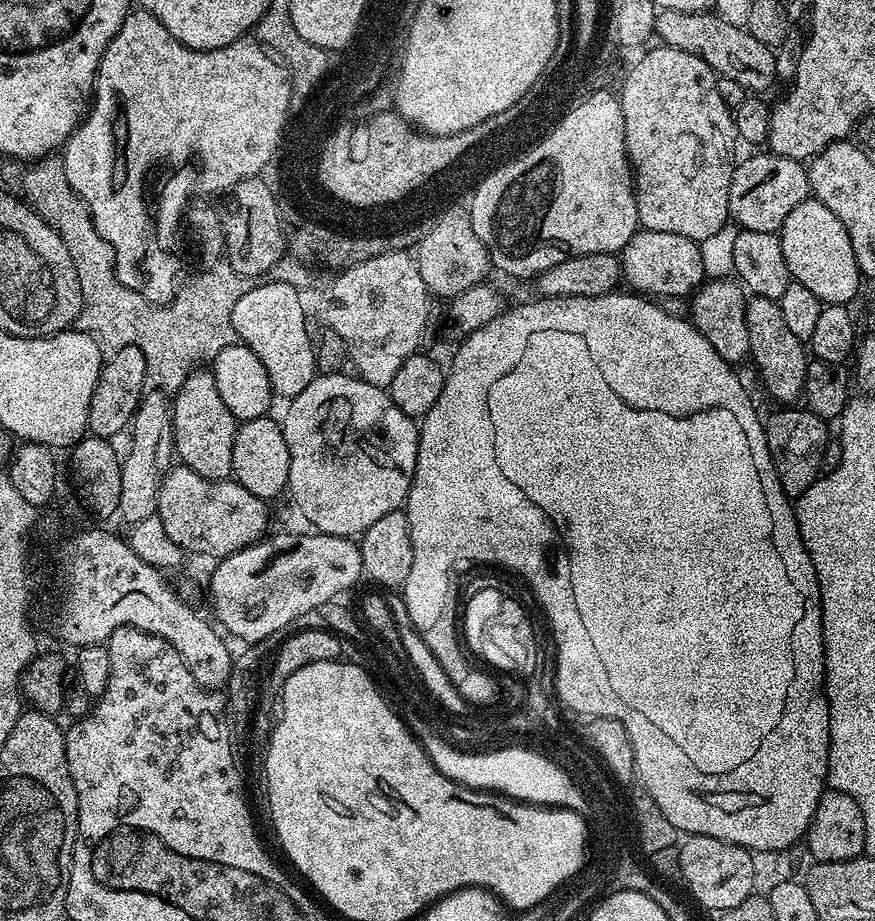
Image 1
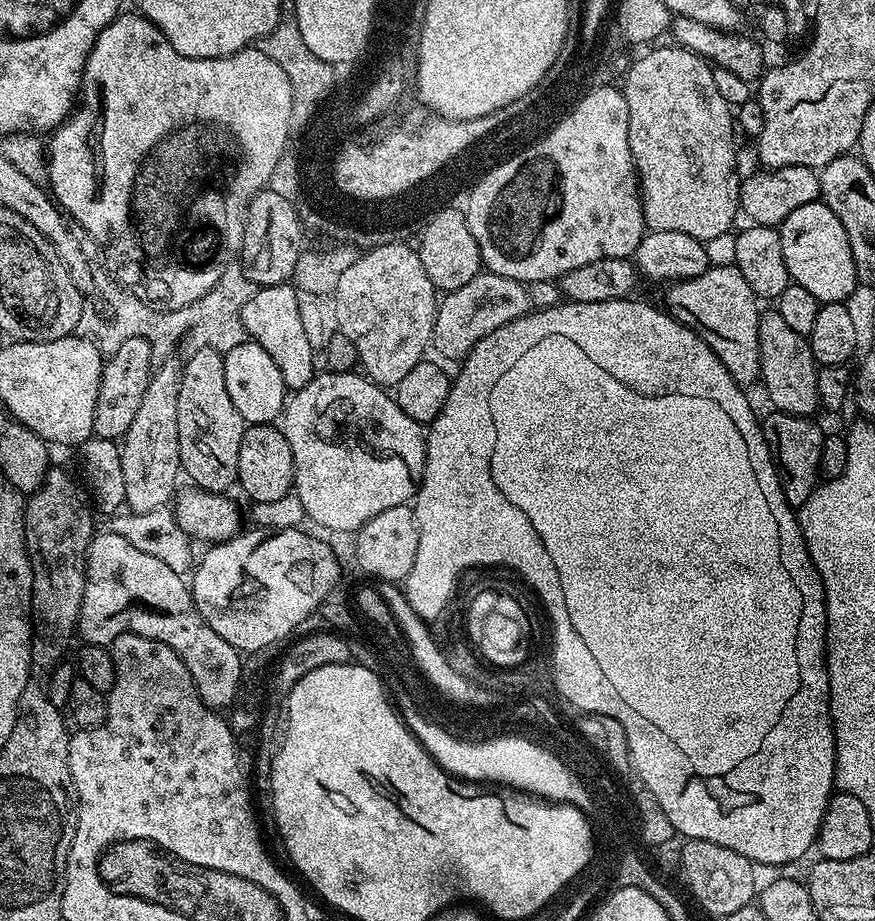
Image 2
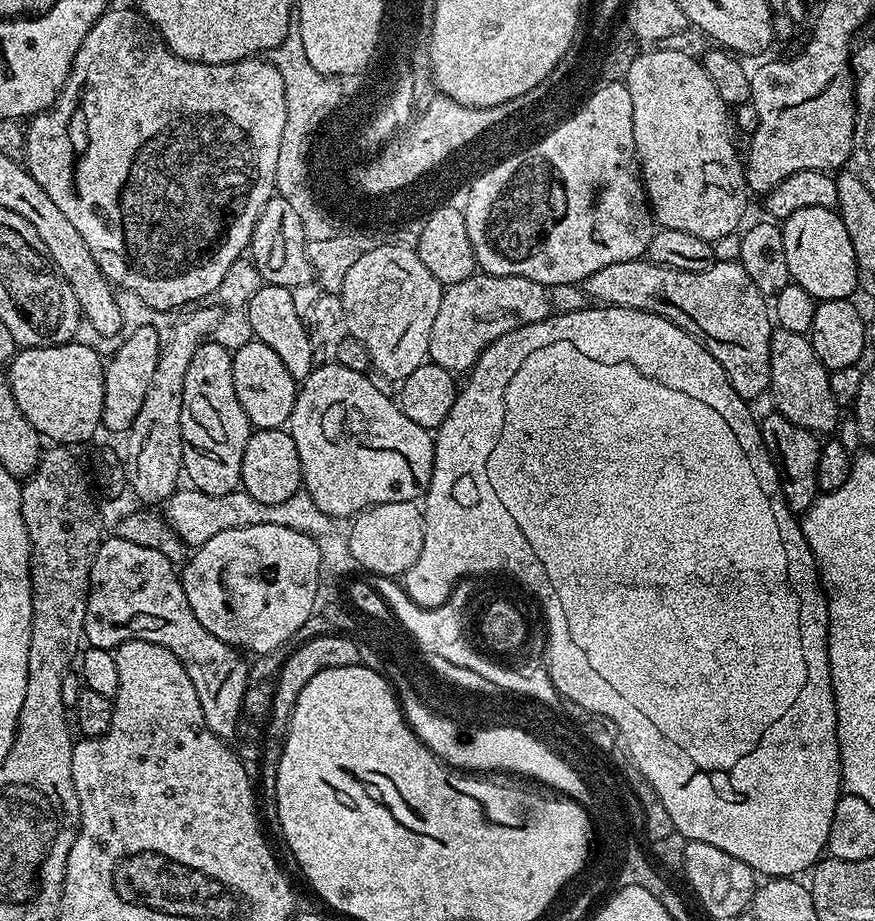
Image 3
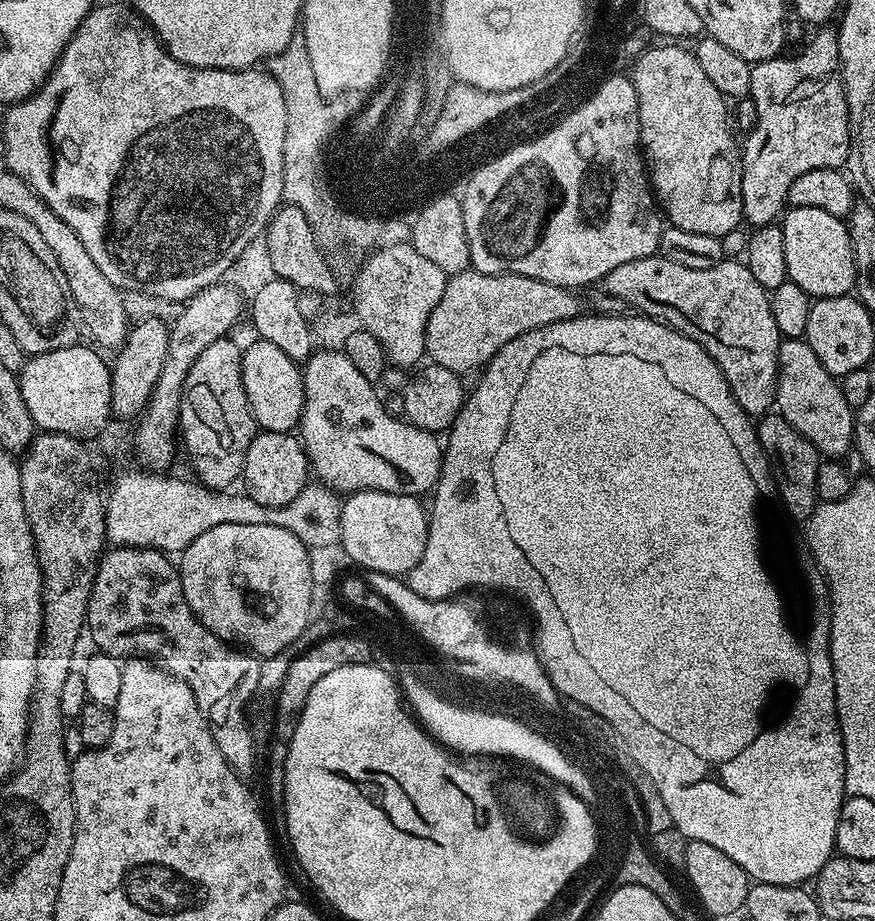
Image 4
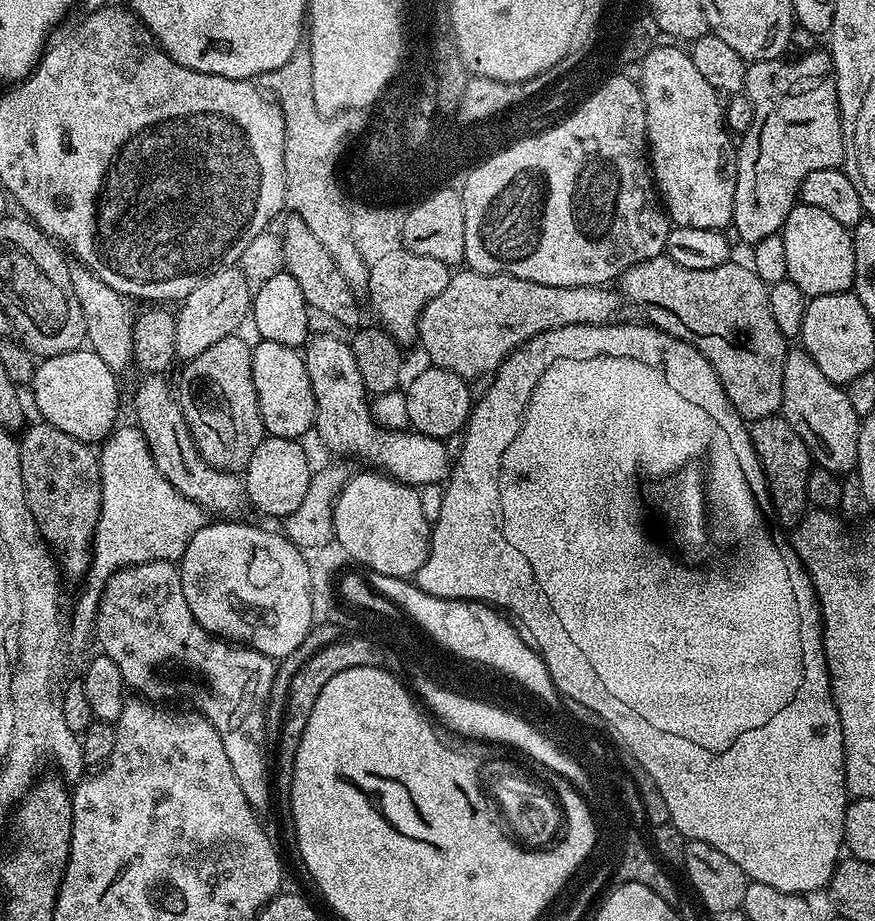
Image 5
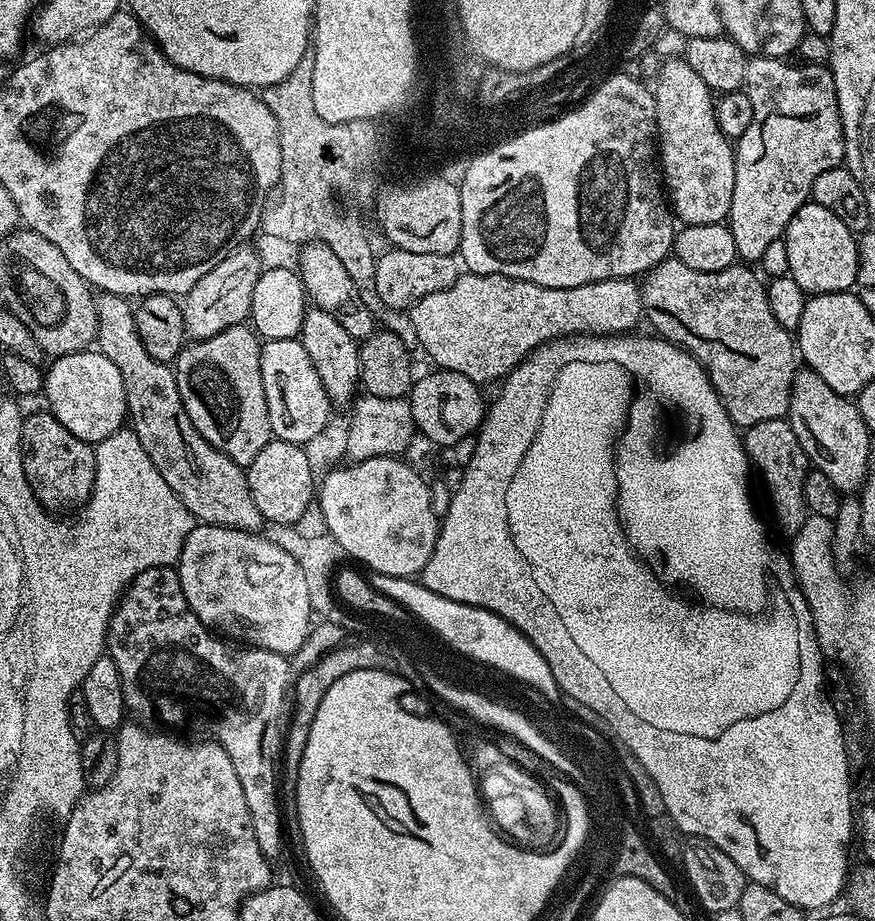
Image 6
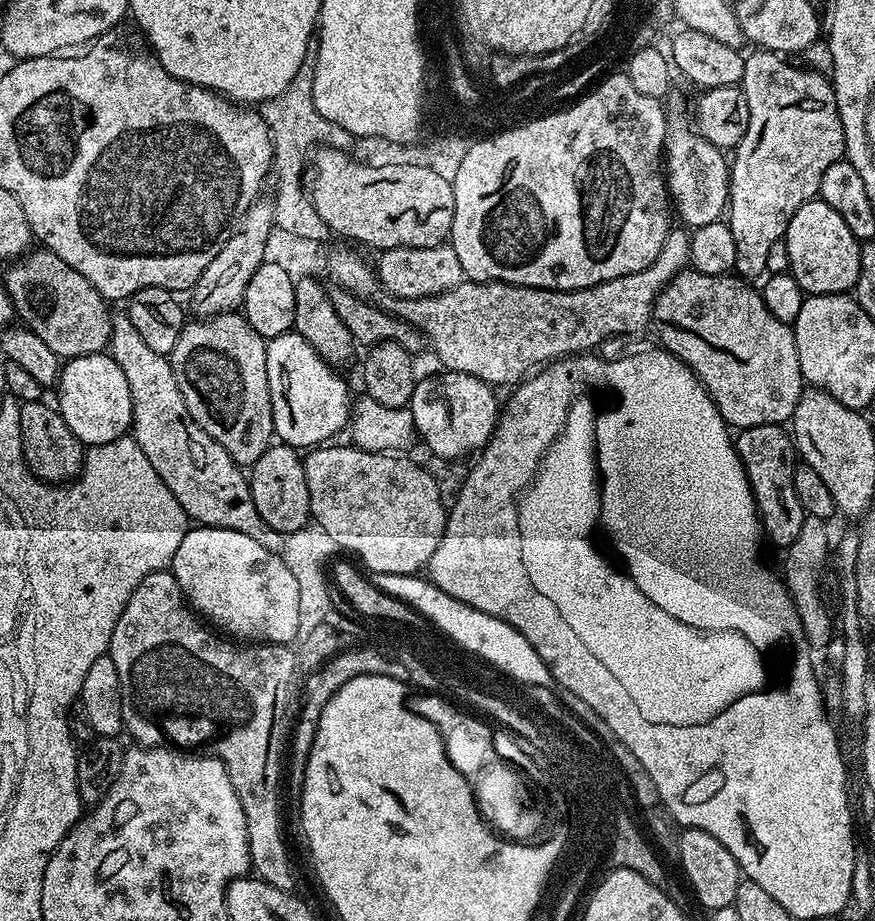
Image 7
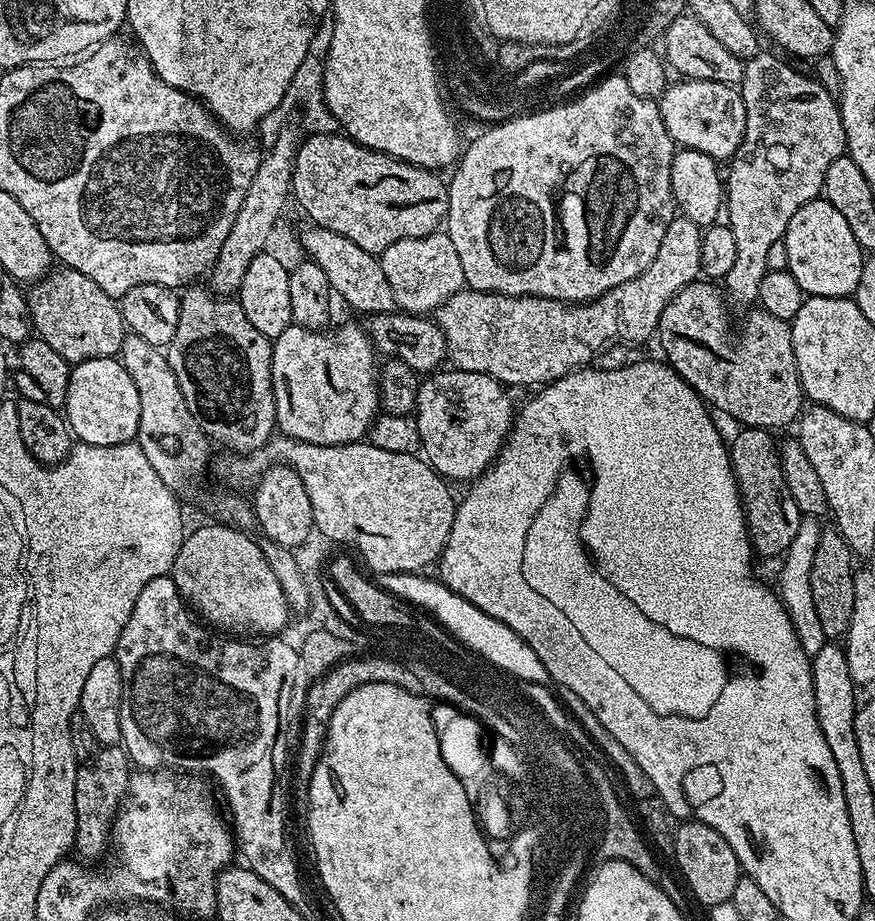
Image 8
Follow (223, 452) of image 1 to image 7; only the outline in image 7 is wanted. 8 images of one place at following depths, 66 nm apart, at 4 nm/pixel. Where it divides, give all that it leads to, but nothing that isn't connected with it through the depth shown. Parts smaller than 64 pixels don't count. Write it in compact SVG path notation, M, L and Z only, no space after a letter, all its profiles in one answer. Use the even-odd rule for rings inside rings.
M236 310L193 321L185 323L170 354L178 390L186 398L190 418L222 445L236 464L250 466L274 440L270 386L266 382L268 345Z

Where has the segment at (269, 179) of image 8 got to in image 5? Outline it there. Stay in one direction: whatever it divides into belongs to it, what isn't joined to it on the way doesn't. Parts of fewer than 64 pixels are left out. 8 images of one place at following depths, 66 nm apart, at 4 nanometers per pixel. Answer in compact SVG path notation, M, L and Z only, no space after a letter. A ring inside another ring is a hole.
M236 266L217 268L198 286L194 286L194 290L179 301L180 312L175 313L174 350L177 361L187 362L198 358L198 354L202 354L202 350L210 350L214 342L237 335L244 320L246 324L249 319L253 295L253 289L249 288L246 278Z

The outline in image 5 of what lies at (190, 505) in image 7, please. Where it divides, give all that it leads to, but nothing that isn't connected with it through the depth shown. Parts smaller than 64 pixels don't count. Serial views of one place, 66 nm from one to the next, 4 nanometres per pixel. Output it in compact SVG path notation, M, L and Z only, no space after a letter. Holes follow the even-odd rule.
M79 262L69 263L70 282L74 282L74 294L78 294L78 304L82 306L82 314L86 318L86 334L88 335L86 344L91 351L98 354L98 358L102 358L102 362L106 362L106 366L110 366L110 370L117 374L123 374L129 367L133 367L134 361L134 312L128 309L129 301L118 290L114 290L114 286L106 286L106 282L102 282L102 278L98 278L98 274L94 274L85 264ZM144 374L139 377L141 380L137 382L136 389L132 392L132 408L136 411L135 427L139 428L142 435L146 438L146 442L150 446L150 454L154 458L154 462L158 466L158 470L162 470L162 474L166 478L166 482L170 482L170 486L174 486L174 490L178 490L190 502L194 502L203 508L205 513L214 514L216 518L236 518L243 508L249 507L248 492L244 489L244 481L239 475L231 472L223 472L214 466L210 466L210 462L206 462L206 458L202 458L202 454L198 450L198 446L194 442L194 438L190 434L190 426L186 422L186 418L180 409L180 401L177 393L170 385L164 381L165 377L160 374Z

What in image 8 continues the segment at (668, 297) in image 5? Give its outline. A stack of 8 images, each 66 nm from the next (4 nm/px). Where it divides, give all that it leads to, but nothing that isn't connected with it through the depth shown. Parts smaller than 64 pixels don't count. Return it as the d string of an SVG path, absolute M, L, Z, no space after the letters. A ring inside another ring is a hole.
M701 278L693 284L687 284L662 310L658 329L658 341L664 351L663 359L672 365L672 369L703 398L704 403L717 413L725 412L733 416L740 426L745 428L765 428L775 430L792 425L803 411L804 395L794 358L791 325L761 308L749 311L744 320L744 329L740 332L740 341L732 341L732 328L728 325L729 305L726 296L715 283Z

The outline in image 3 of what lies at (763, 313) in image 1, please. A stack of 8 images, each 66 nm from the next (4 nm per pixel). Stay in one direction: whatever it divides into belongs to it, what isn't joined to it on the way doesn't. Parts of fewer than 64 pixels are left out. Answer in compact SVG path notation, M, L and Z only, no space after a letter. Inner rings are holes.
M778 326L771 329L769 338L769 382L770 395L776 403L775 411L786 417L791 423L796 423L800 427L815 434L830 432L832 434L836 428L836 419L840 416L841 405L838 403L835 394L830 386L830 372L824 364L814 354L814 346L808 336L794 334L794 330L782 330Z

